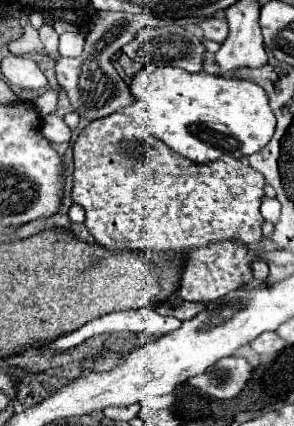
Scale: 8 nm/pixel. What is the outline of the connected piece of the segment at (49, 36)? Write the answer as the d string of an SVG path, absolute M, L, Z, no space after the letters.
M44 24L42 28L40 28L40 38L42 38L42 44L50 50L50 54L54 56L54 58L58 58L58 32L50 26L50 24Z

